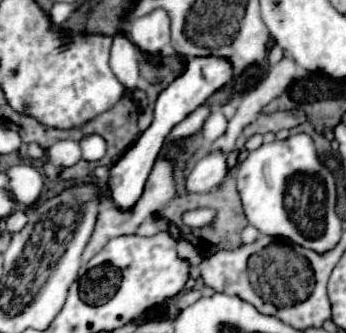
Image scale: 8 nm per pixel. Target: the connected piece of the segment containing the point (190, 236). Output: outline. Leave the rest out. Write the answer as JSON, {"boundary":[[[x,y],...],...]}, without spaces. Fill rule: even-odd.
{"boundary":[[[231,175],[215,191],[209,191],[209,193],[203,193],[203,195],[185,193],[185,195],[173,199],[163,209],[163,215],[169,219],[169,223],[173,223],[173,225],[177,225],[181,229],[181,237],[183,239],[187,239],[189,243],[193,243],[203,253],[213,253],[217,249],[237,249],[241,245],[241,231],[247,227],[247,219],[245,219],[245,213],[241,209],[241,199],[239,199],[239,193],[237,193],[237,187],[235,187],[235,179]],[[201,207],[213,207],[217,211],[217,219],[209,227],[191,229],[191,227],[187,227],[187,225],[181,223],[181,215],[187,209],[201,209]]]}

